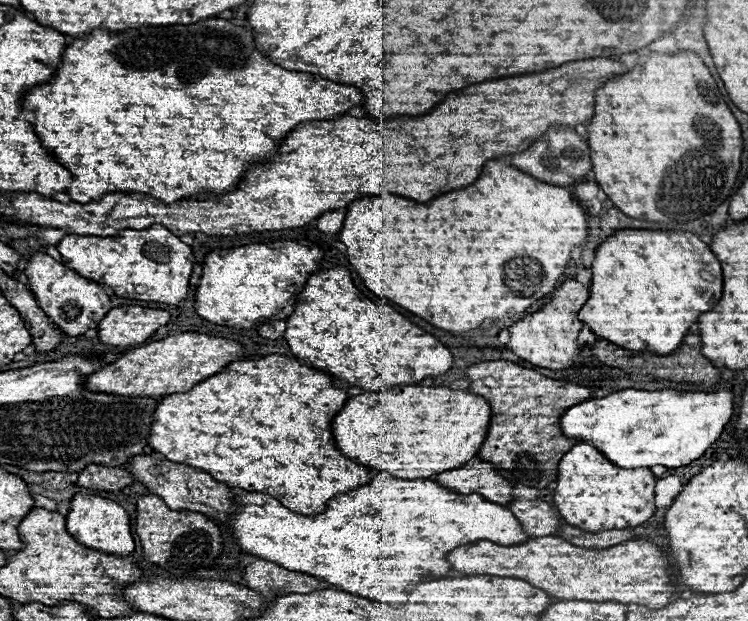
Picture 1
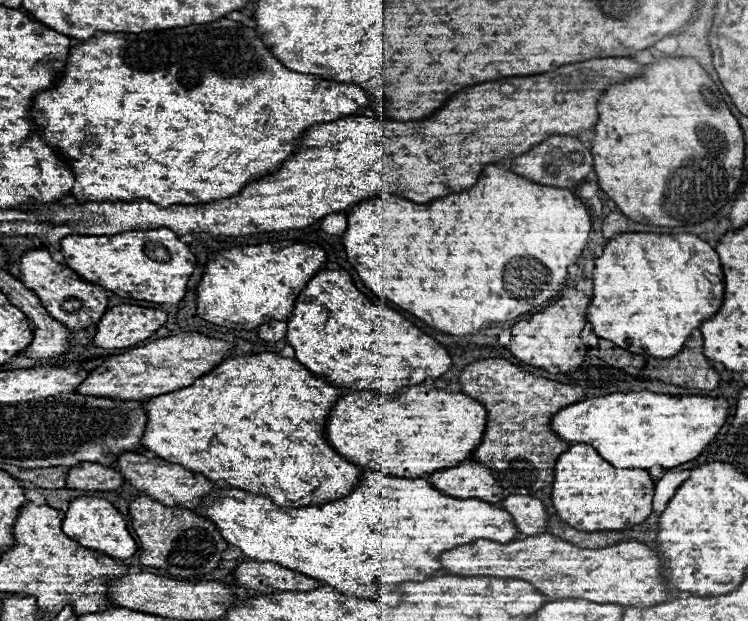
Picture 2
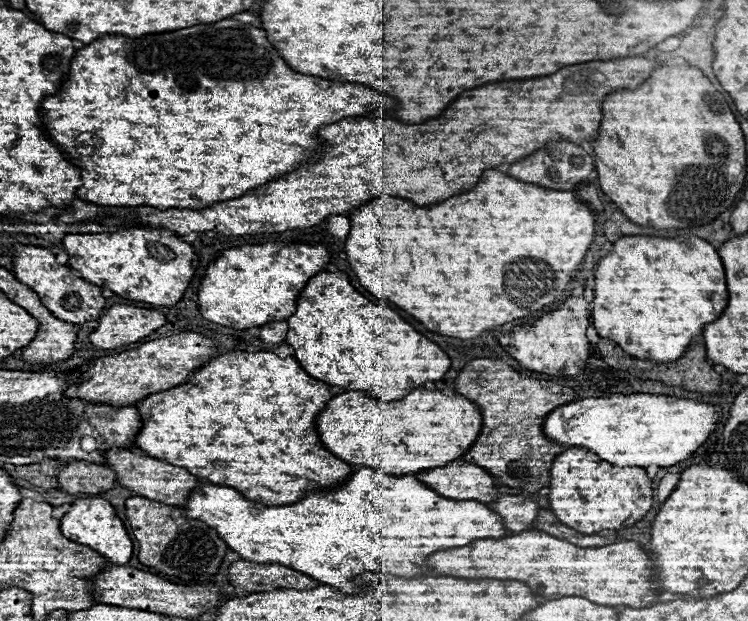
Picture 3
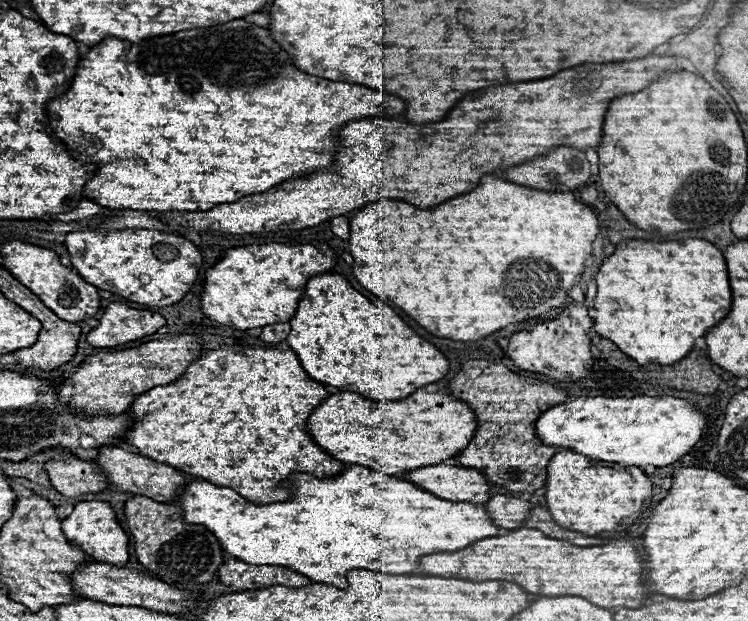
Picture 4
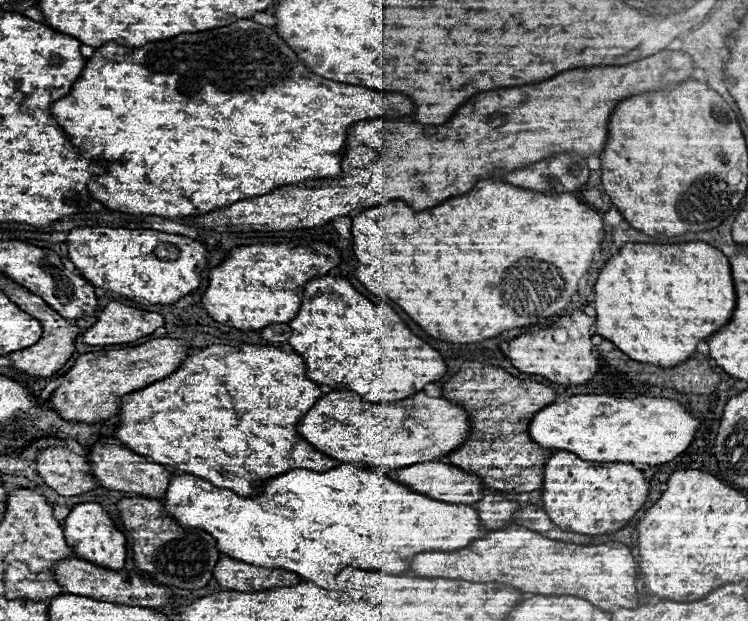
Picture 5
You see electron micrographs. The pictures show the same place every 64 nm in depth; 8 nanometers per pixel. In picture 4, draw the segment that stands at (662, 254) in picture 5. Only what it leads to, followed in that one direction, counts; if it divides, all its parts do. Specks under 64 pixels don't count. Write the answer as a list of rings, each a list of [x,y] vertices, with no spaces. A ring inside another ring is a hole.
[[[688,238],[686,242],[648,242],[648,240],[622,240],[616,246],[616,252],[612,256],[608,256],[604,260],[604,264],[600,266],[598,274],[596,274],[596,284],[598,284],[598,294],[594,300],[594,308],[596,308],[596,318],[594,318],[594,330],[602,336],[612,340],[626,356],[632,356],[638,364],[646,364],[646,362],[654,362],[654,364],[674,364],[680,362],[682,358],[686,358],[690,354],[690,350],[694,348],[696,338],[702,338],[708,334],[710,328],[714,328],[716,324],[720,324],[726,314],[730,312],[732,306],[732,292],[730,292],[730,282],[728,282],[728,270],[726,270],[726,260],[724,254],[712,246],[706,240],[700,238]]]

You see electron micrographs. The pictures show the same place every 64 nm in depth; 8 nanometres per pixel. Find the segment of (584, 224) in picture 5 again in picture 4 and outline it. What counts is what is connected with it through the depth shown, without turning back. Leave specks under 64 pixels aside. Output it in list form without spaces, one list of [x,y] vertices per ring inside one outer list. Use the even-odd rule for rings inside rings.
[[[486,174],[480,178],[478,186],[472,192],[450,198],[450,200],[446,200],[434,208],[428,208],[428,210],[418,210],[402,200],[390,200],[390,198],[368,204],[350,218],[348,244],[350,244],[350,254],[354,258],[352,274],[366,290],[370,290],[377,297],[390,298],[410,318],[414,318],[424,330],[428,330],[430,334],[434,334],[438,338],[450,338],[456,342],[472,342],[472,340],[486,338],[488,334],[492,334],[500,328],[506,328],[510,324],[522,322],[526,318],[538,318],[538,316],[544,316],[546,312],[552,312],[556,308],[564,308],[568,304],[568,292],[576,284],[576,278],[584,272],[584,262],[592,252],[592,242],[596,240],[598,230],[600,230],[598,216],[590,206],[576,200],[574,194],[534,190],[534,188],[512,184],[504,178],[496,178],[492,174]]]

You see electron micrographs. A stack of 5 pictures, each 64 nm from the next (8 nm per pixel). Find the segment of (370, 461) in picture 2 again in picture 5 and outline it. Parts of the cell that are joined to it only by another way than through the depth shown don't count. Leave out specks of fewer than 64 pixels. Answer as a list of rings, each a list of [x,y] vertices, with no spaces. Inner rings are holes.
[[[338,390],[338,392],[324,394],[318,400],[318,404],[312,406],[300,418],[298,432],[300,432],[300,436],[304,436],[306,442],[312,442],[314,448],[318,448],[322,454],[326,454],[334,460],[392,472],[392,470],[412,466],[412,464],[434,462],[434,460],[450,454],[454,448],[458,448],[466,440],[466,436],[470,432],[468,424],[470,424],[468,416],[458,404],[452,404],[450,400],[444,400],[444,398],[428,398],[424,392],[418,392],[418,394],[398,400],[398,402],[372,404],[372,402],[360,400],[360,396],[354,392]]]

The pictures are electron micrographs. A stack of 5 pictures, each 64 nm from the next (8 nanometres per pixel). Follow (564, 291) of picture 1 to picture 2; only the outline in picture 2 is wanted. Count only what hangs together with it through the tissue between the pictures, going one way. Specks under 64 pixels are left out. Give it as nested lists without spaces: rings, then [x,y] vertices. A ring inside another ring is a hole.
[[[564,288],[562,296],[554,302],[554,306],[546,308],[542,314],[534,314],[530,320],[518,322],[512,326],[512,340],[508,350],[514,358],[522,360],[528,366],[542,368],[552,374],[566,374],[574,372],[586,356],[588,346],[582,342],[580,332],[586,326],[586,308],[590,298],[584,296],[584,292],[578,292],[576,288]]]

